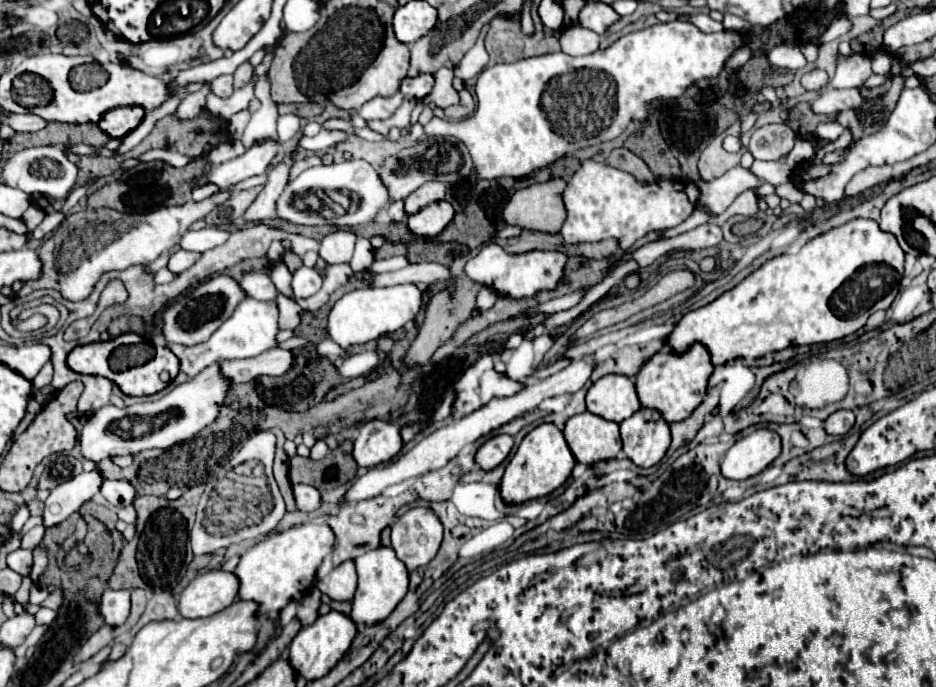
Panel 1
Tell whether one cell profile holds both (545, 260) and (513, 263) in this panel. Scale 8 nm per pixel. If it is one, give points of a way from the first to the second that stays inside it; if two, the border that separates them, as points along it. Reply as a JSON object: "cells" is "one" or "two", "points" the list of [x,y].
{"cells":"one","points":[[539,264]]}

